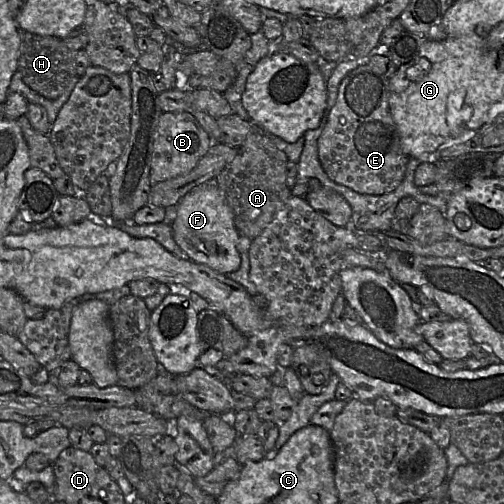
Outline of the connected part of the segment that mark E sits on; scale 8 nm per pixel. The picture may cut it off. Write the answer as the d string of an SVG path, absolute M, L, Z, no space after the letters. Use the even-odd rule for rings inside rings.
M368 63L347 74L336 102L327 109L318 138L319 161L328 177L355 192L382 195L402 182L409 157L404 153L389 107L389 79Z

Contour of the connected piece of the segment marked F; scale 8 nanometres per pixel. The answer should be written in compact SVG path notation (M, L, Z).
M216 178L195 186L179 200L172 230L178 246L194 262L223 275L240 267L241 256L237 250L240 234L235 226L233 211L217 186Z

